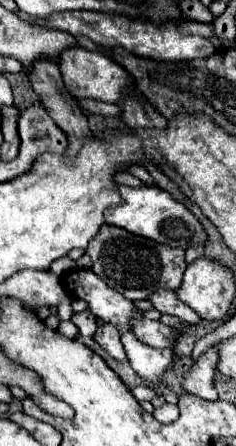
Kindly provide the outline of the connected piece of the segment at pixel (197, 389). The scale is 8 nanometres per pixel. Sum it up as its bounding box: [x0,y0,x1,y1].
[182,348,218,400]

